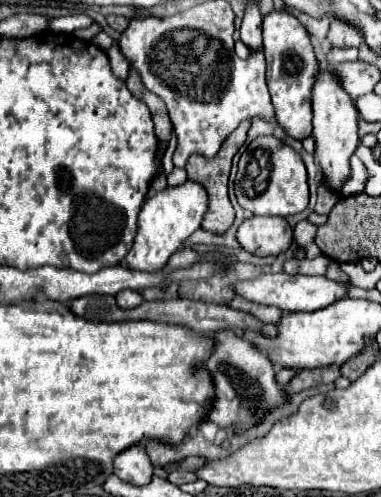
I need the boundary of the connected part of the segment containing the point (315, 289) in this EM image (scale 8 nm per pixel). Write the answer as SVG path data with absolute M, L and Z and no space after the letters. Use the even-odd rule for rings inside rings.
M287 273L259 275L255 279L233 283L231 287L233 287L235 295L241 295L255 303L273 305L281 311L317 311L317 309L331 305L337 299L343 299L347 293L345 283L335 283L327 277L305 277L305 275L287 275Z

